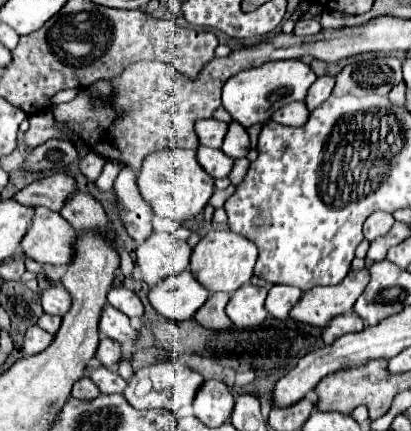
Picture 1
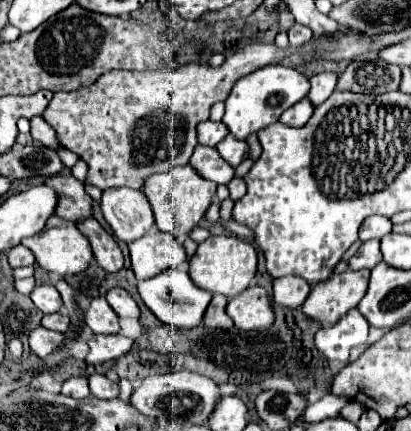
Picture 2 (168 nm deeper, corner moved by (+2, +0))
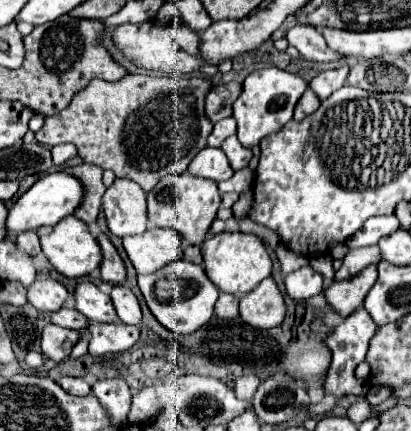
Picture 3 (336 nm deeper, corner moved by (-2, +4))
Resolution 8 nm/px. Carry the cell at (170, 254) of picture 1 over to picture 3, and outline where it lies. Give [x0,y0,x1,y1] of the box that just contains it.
[122,228,184,274]

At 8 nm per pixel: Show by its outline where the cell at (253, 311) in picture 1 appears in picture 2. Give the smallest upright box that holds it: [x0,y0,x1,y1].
[226,286,274,330]

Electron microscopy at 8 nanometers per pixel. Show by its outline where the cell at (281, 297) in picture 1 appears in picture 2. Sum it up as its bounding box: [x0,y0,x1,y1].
[274,276,310,308]

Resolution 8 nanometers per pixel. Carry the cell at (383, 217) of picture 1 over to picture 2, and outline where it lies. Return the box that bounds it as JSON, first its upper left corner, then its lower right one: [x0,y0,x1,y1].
[360,216,392,240]

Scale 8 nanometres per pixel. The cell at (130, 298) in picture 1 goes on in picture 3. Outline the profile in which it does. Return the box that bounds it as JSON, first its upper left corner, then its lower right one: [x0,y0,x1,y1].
[110,286,142,326]

